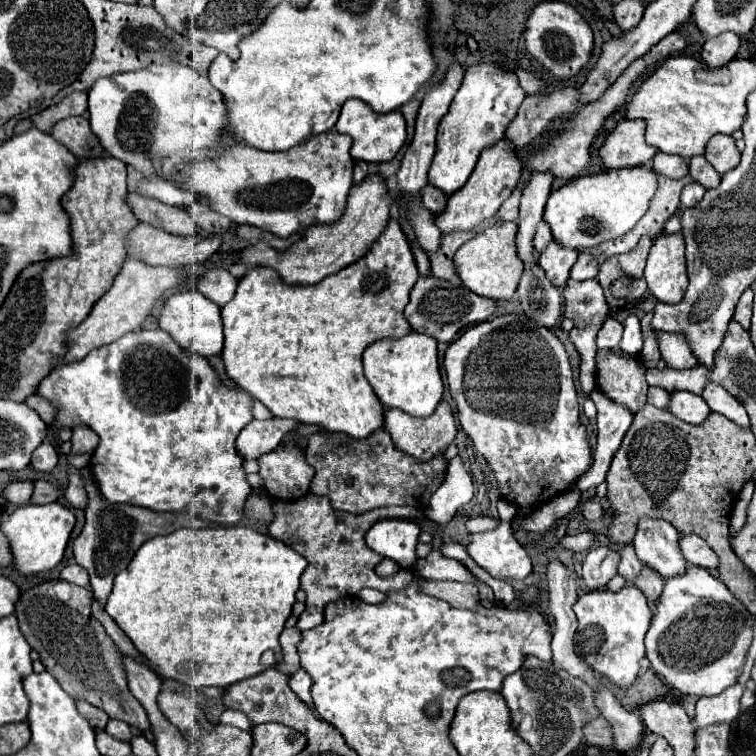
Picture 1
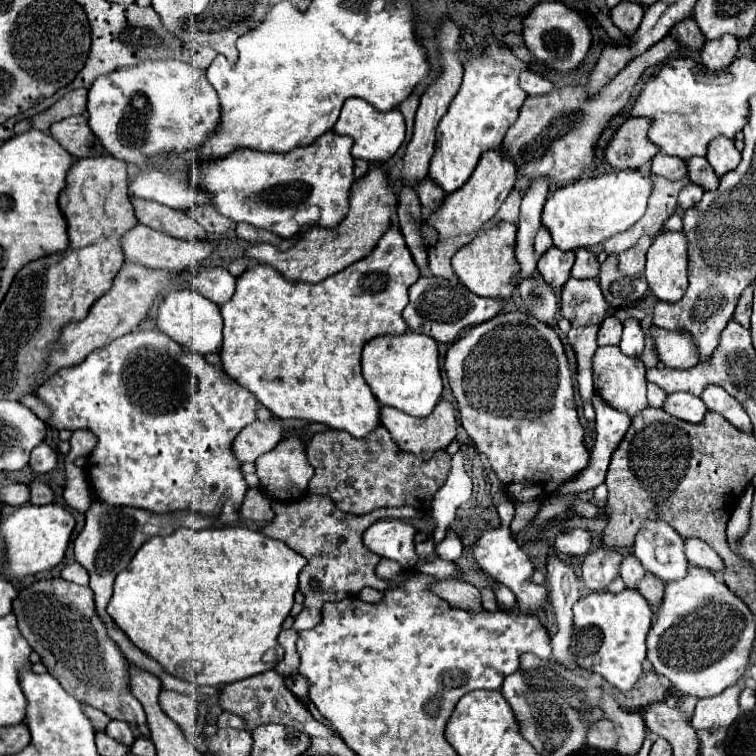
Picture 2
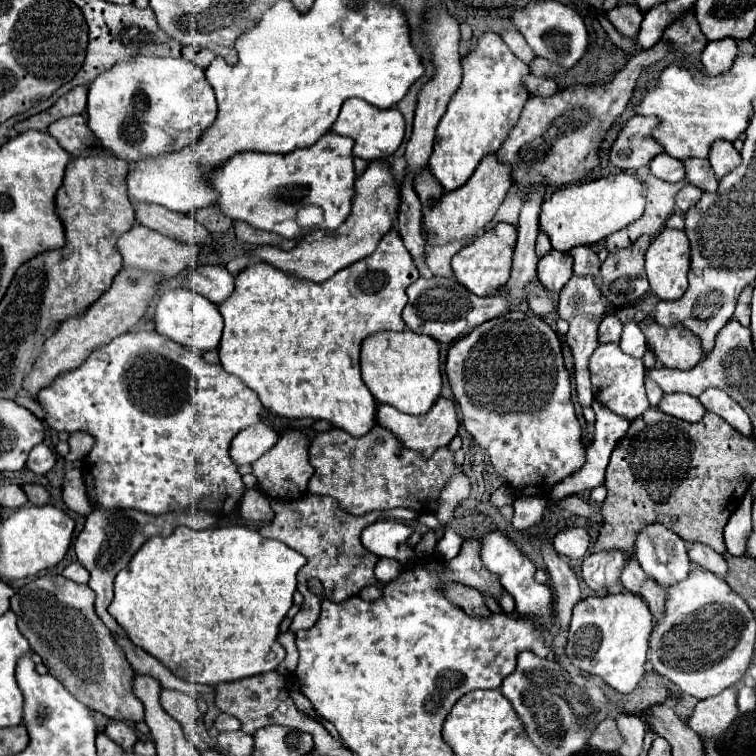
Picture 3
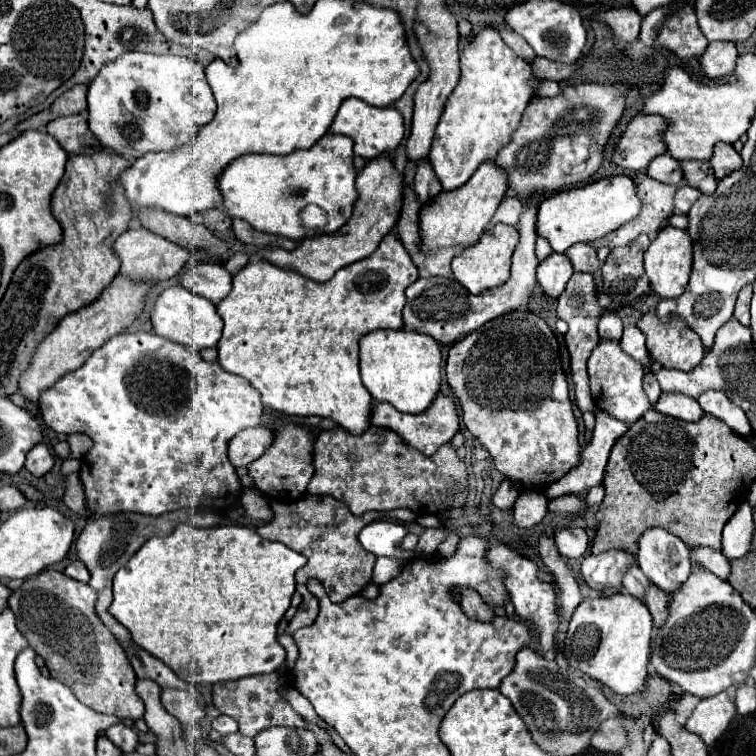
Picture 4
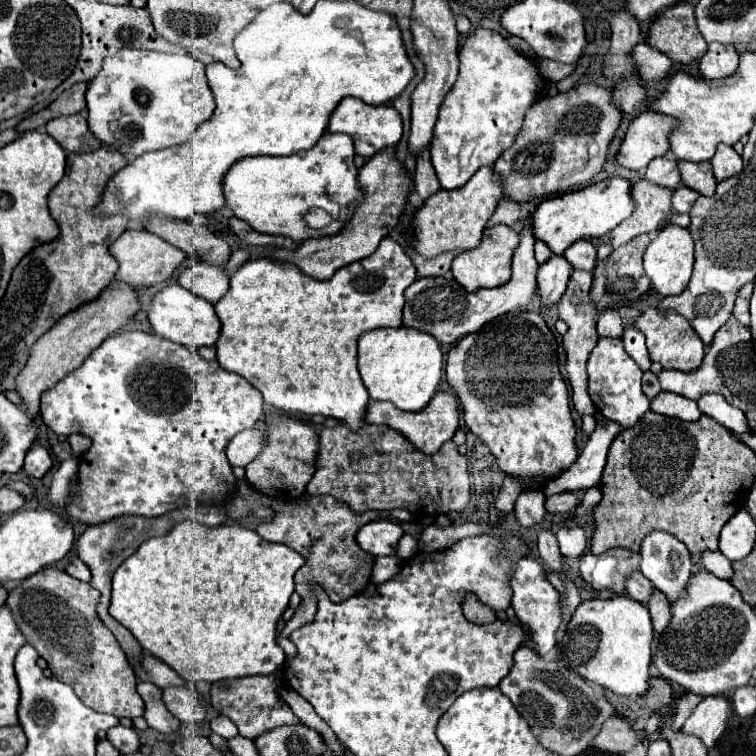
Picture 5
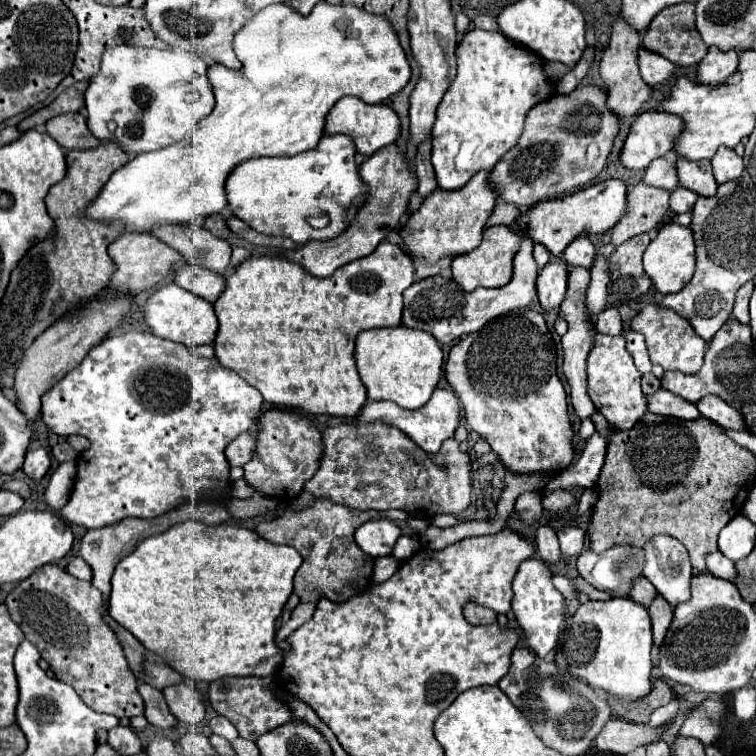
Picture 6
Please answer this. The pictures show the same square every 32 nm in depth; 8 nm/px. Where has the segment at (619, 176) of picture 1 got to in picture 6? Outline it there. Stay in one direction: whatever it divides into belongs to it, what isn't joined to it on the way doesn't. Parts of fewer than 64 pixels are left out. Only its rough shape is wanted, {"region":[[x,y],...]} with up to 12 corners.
{"region":[[606,180],[546,200],[516,232],[560,256],[576,236],[626,214],[626,184]]}

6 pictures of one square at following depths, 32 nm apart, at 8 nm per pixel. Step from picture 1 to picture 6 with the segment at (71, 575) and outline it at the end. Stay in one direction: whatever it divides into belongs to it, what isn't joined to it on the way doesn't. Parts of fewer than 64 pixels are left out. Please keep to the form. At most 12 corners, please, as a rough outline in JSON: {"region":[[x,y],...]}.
{"region":[[80,556],[68,568],[80,580],[92,580],[92,568]]}

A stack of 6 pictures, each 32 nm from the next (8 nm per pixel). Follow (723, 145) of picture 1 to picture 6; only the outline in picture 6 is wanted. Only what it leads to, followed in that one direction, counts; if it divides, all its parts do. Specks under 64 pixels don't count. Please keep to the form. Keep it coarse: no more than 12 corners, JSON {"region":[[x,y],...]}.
{"region":[[720,146],[712,158],[718,184],[736,180],[744,170],[734,150]]}

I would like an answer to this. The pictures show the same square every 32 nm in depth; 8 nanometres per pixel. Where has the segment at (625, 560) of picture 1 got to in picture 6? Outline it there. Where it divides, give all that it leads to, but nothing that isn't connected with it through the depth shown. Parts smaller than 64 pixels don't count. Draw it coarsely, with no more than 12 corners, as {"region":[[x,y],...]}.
{"region":[[646,578],[634,582],[630,596],[644,608],[658,596]]}

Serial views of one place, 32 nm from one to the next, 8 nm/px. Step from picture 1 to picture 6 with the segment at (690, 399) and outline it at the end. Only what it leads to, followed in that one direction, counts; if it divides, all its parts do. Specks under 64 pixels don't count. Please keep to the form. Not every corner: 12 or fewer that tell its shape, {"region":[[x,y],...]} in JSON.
{"region":[[664,388],[648,394],[648,412],[696,420],[694,404]]}

